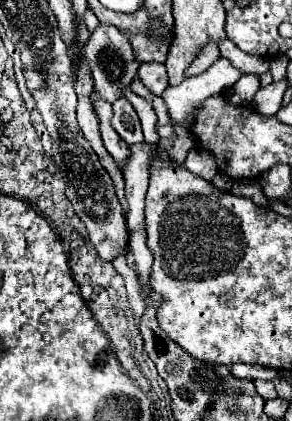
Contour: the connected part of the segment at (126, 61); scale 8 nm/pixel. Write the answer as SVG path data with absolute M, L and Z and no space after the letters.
M109 23L99 25L99 29L89 37L89 41L85 45L85 61L87 61L89 73L95 83L93 85L95 93L109 103L115 103L117 99L123 97L123 89L127 89L131 85L131 81L137 75L137 67L139 67L125 35L121 35L121 31L117 31L117 27L109 25Z

